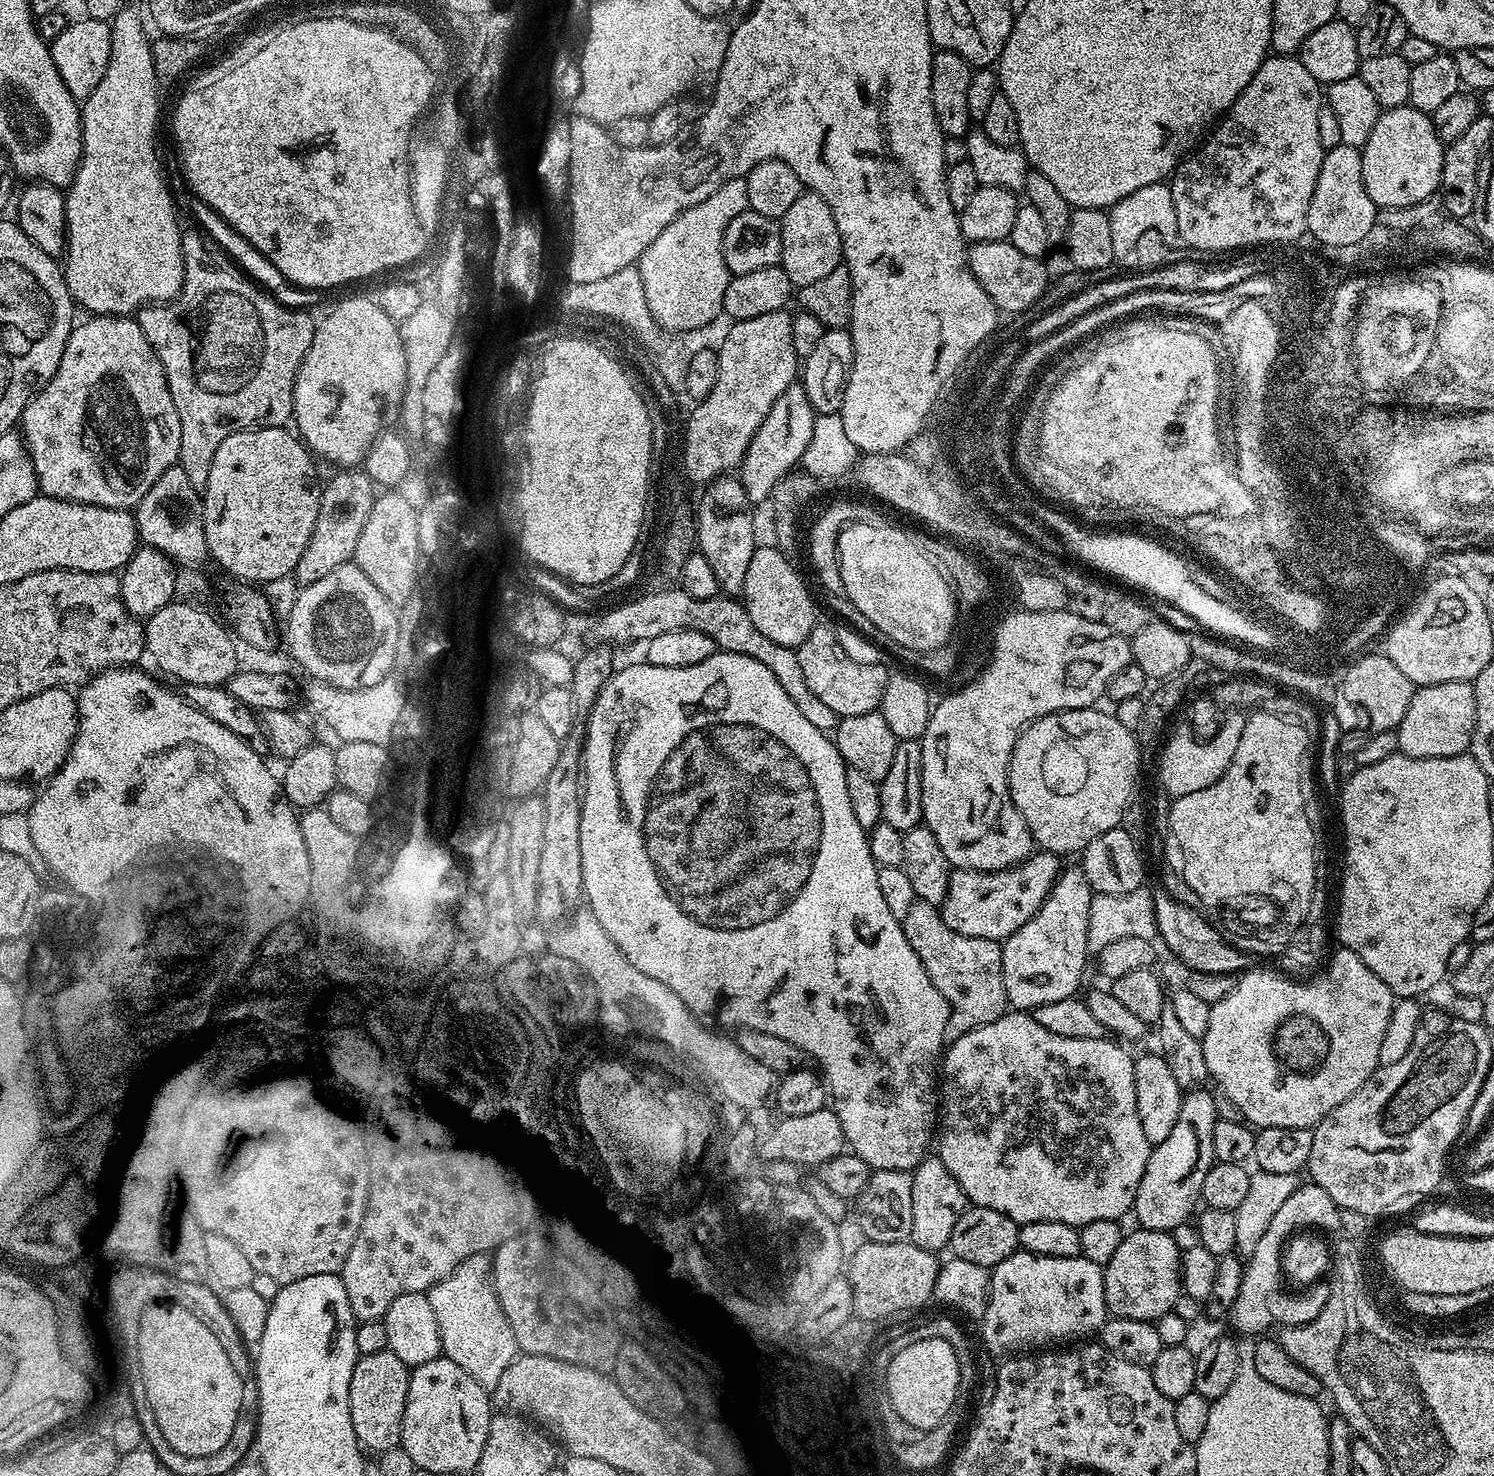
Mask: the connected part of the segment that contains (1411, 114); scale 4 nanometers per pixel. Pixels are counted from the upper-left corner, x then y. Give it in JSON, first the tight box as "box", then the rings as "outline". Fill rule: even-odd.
{"box":[1360,106,1445,210],"outline":[[[1411,106],[1381,111],[1360,154],[1362,182],[1366,182],[1366,194],[1370,194],[1377,209],[1395,210],[1414,206],[1414,202],[1437,195],[1445,147],[1444,141],[1438,138],[1429,113]]]}

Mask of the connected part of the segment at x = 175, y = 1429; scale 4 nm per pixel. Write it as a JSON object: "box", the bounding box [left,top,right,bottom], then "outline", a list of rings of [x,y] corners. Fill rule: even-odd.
{"box":[138,1303,244,1458],"outline":[[[155,1303],[147,1307],[138,1332],[138,1358],[140,1375],[145,1380],[146,1398],[154,1410],[159,1429],[174,1450],[191,1458],[214,1452],[224,1452],[232,1440],[236,1419],[240,1416],[240,1403],[244,1400],[242,1373],[230,1366],[222,1342],[212,1333],[212,1327],[196,1317],[181,1304]]]}

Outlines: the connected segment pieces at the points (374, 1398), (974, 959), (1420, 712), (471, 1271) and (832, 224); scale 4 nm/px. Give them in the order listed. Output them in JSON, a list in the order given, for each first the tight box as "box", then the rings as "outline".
[{"box":[348,1350,409,1454],"outline":[[[387,1350],[361,1355],[357,1359],[354,1370],[350,1374],[348,1401],[350,1402],[350,1422],[354,1422],[354,1434],[365,1449],[373,1448],[374,1453],[380,1454],[391,1446],[399,1445],[400,1423],[404,1413],[404,1399],[408,1393],[409,1375],[409,1365],[404,1364],[402,1358],[398,1358],[398,1354]]]},{"box":[902,900,1009,1038],"outline":[[[925,900],[913,902],[910,910],[902,917],[902,923],[904,932],[908,935],[908,941],[914,946],[914,950],[926,966],[932,981],[940,988],[940,992],[947,998],[948,1003],[952,1005],[952,1013],[948,1019],[949,1037],[955,1038],[978,1026],[986,1026],[1009,1011],[1008,991],[1002,964],[1004,950],[997,941],[986,938],[970,938],[966,934],[958,934],[950,926],[946,926],[941,909]]]},{"box":[1395,680,1476,758],"outline":[[[1459,680],[1458,682],[1442,682],[1441,684],[1426,684],[1417,687],[1410,698],[1410,706],[1406,710],[1406,714],[1402,718],[1399,728],[1395,729],[1398,734],[1398,742],[1400,743],[1400,752],[1405,756],[1413,756],[1414,758],[1450,758],[1451,756],[1463,756],[1472,747],[1472,735],[1474,734],[1474,726],[1476,725],[1476,690],[1469,681]]]},{"box":[426,1253,517,1386],"outline":[[[485,1253],[468,1256],[442,1277],[426,1295],[440,1331],[443,1355],[453,1360],[478,1383],[495,1386],[502,1370],[517,1355],[516,1339],[492,1290],[490,1260]]]},{"box":[780,190,844,286],"outline":[[[806,190],[786,210],[780,220],[782,230],[782,250],[784,259],[782,267],[786,274],[790,274],[793,285],[803,286],[810,282],[818,282],[818,278],[826,278],[830,270],[841,267],[844,258],[844,240],[840,237],[840,230],[836,216],[830,206],[821,196],[811,190]]]}]

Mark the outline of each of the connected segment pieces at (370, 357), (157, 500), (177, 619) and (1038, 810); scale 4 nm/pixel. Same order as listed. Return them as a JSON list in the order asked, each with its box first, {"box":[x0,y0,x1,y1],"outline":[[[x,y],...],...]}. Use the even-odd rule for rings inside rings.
[{"box":[292,296,404,466],"outline":[[[348,296],[340,300],[316,326],[310,346],[300,360],[296,380],[292,383],[292,420],[295,431],[304,442],[304,447],[313,457],[336,464],[332,466],[356,466],[363,461],[368,445],[381,431],[380,415],[384,403],[397,391],[401,391],[404,375],[404,348],[400,342],[400,329],[375,304],[373,297]]]},{"box":[135,466,209,566],"outline":[[[179,466],[167,468],[156,479],[154,486],[135,505],[137,537],[147,547],[154,548],[172,559],[173,565],[200,566],[203,560],[209,559],[204,533],[204,514],[202,496],[198,489],[186,478],[186,470]],[[196,564],[196,565],[192,565]]]},{"box":[144,604,237,684],"outline":[[[166,604],[147,617],[144,624],[144,647],[147,655],[168,676],[187,684],[219,684],[237,669],[233,637],[208,612],[192,604]]]},{"box":[1008,706,1142,853],"outline":[[[1096,706],[1071,708],[1041,716],[1020,733],[1012,751],[1012,762],[1008,767],[1008,788],[1012,792],[1012,801],[1028,823],[1033,841],[1043,851],[1083,853],[1084,847],[1094,842],[1098,834],[1121,827],[1124,812],[1133,803],[1132,791],[1136,788],[1142,751],[1137,733],[1124,726],[1111,711],[1099,712],[1098,709]]]}]

